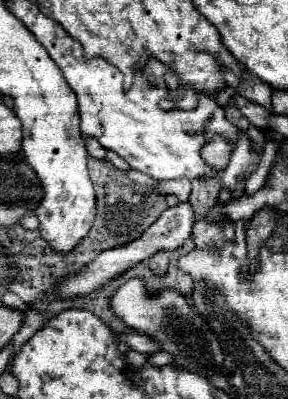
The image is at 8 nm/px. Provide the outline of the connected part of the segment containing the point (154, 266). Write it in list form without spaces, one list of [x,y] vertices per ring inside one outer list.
[[[158,251],[156,255],[152,255],[150,259],[144,261],[146,267],[150,267],[152,271],[156,271],[158,275],[164,275],[168,269],[168,253],[166,251]]]

